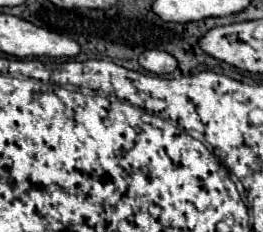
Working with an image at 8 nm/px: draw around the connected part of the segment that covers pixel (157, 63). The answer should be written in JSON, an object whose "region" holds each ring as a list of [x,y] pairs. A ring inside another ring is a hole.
{"region":[[[145,50],[139,56],[139,64],[151,74],[171,74],[179,66],[179,62],[163,50]]]}

